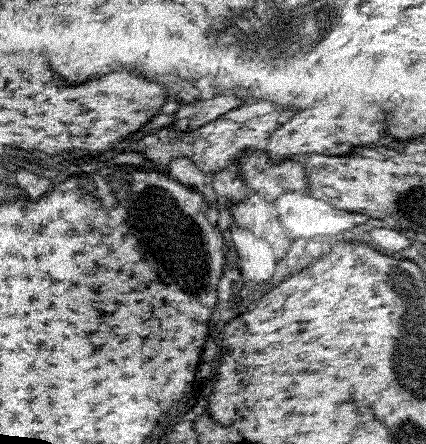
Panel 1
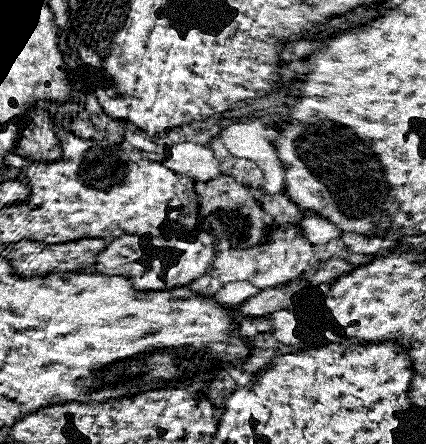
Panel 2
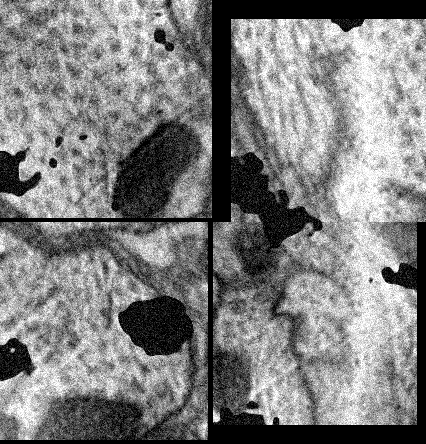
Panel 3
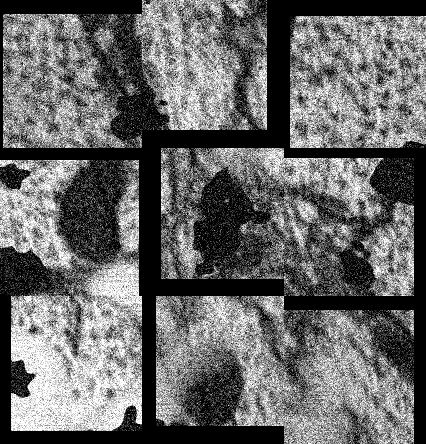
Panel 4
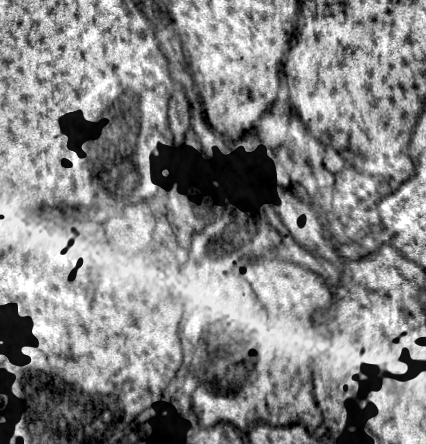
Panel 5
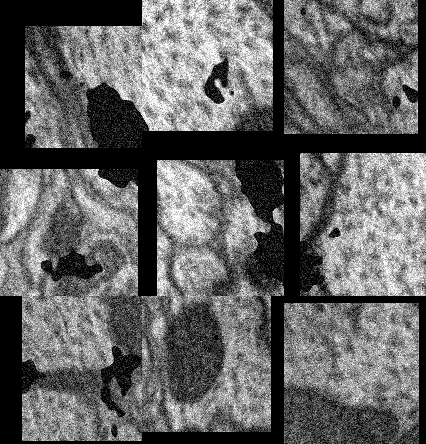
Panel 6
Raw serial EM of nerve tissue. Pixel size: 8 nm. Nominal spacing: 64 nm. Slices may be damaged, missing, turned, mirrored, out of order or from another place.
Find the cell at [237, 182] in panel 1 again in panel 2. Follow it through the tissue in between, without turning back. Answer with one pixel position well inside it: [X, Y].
[279, 208]

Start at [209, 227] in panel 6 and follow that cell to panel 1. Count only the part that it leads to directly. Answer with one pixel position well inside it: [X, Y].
[334, 123]

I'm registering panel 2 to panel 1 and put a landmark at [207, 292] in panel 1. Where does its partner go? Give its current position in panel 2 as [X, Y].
[308, 121]

